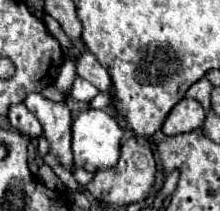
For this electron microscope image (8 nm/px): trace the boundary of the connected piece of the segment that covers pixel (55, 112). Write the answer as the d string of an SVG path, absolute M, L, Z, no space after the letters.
M42 94L26 96L24 104L40 120L42 134L50 142L50 152L58 156L64 168L72 168L72 148L70 148L70 124L72 116L64 102L50 102Z

